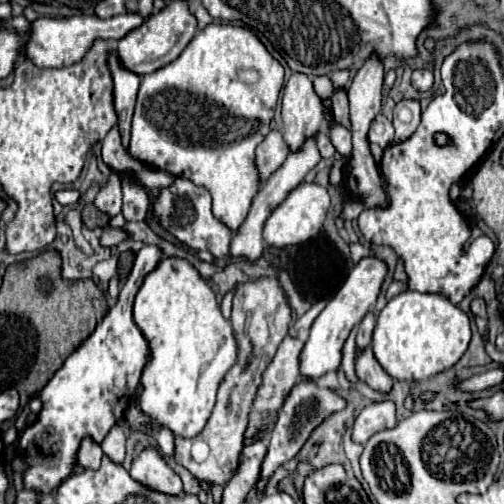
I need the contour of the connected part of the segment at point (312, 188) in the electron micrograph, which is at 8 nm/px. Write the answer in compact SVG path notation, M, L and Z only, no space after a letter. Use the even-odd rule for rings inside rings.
M300 183L294 187L288 197L270 213L270 217L264 223L264 241L270 247L286 247L286 245L298 245L302 241L308 241L316 237L322 229L322 223L326 219L326 211L330 207L328 191L318 183Z

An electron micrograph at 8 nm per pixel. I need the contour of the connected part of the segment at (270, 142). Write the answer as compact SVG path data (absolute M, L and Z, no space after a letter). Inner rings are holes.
M270 131L266 139L258 145L256 149L256 165L262 177L272 175L288 157L290 147L286 145L284 137L280 131Z

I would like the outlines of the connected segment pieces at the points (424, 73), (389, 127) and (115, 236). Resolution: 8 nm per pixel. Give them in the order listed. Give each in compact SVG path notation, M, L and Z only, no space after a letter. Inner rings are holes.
M430 67L414 69L414 73L412 73L412 85L414 85L414 89L428 91L432 87L432 81L434 81L434 77L432 77L432 69Z
M380 113L368 131L368 141L370 143L378 143L382 149L386 149L386 145L390 145L394 141L394 125L390 119L386 119L384 113Z
M106 227L104 229L104 235L102 235L102 245L106 247L114 247L118 243L122 243L126 239L126 233L122 229L112 229L112 227Z

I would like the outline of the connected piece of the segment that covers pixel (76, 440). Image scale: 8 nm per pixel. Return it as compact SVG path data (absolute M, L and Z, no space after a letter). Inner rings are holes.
M144 245L138 251L136 265L120 289L118 303L108 311L102 323L98 323L94 333L72 355L68 355L64 365L40 391L42 411L18 437L18 449L26 463L26 469L22 471L24 489L40 495L52 493L66 477L72 475L78 463L82 439L90 437L94 443L102 443L110 429L120 423L130 431L124 419L126 399L136 393L142 371L150 361L150 345L132 319L132 303L142 279L150 269L154 269L160 257L162 253L154 245Z

